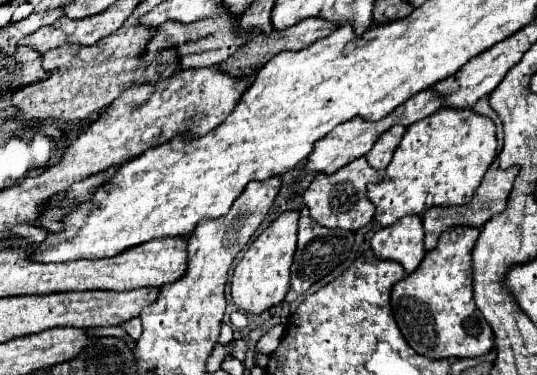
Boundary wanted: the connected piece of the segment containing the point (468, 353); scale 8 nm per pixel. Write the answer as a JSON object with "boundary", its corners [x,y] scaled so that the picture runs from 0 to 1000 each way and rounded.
{"boundary":[[[886,605],[831,611],[816,653],[793,675],[782,712],[730,771],[734,851],[760,920],[782,947],[801,957],[894,952],[920,920],[916,877],[879,787],[879,664],[890,621]]]}

